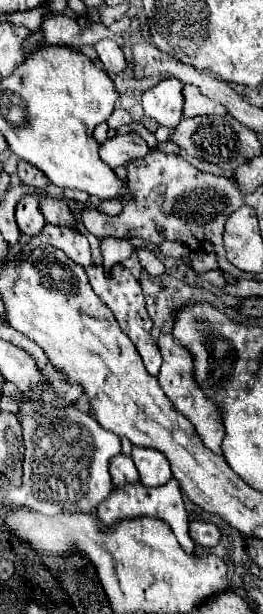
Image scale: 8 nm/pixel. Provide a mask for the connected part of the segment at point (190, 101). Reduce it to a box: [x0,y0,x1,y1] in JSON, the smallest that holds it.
[183,85,227,117]

